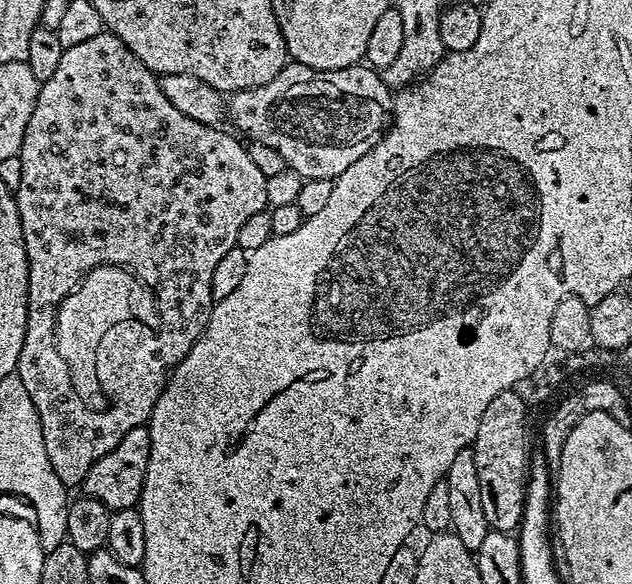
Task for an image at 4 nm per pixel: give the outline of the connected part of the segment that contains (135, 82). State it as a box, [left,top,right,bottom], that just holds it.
[16,30,268,486]

